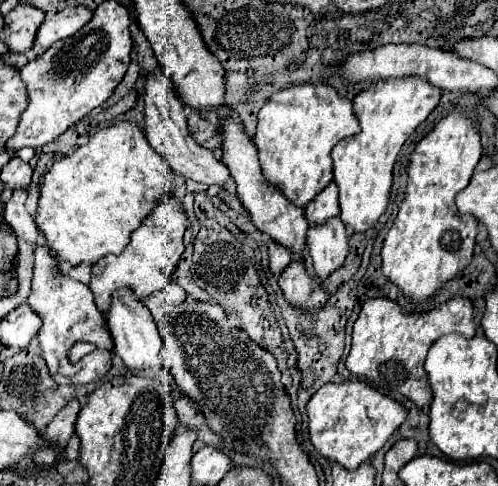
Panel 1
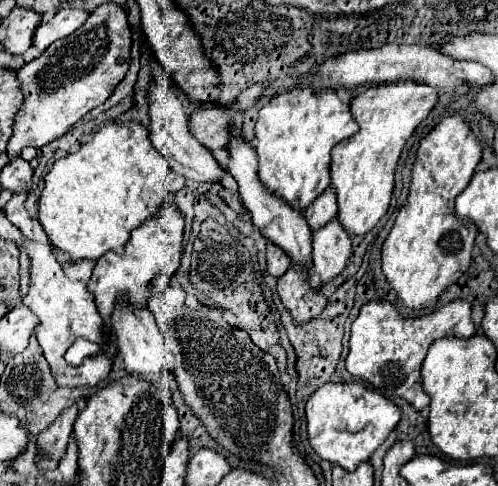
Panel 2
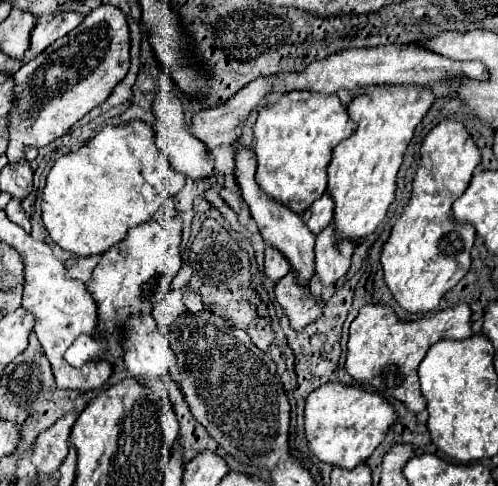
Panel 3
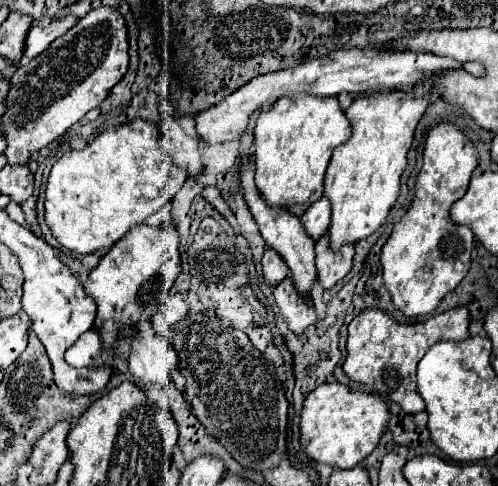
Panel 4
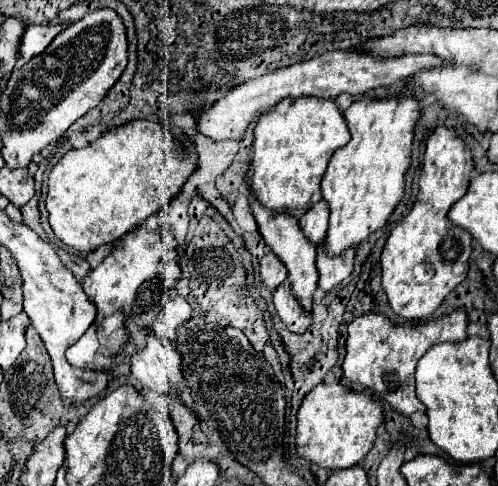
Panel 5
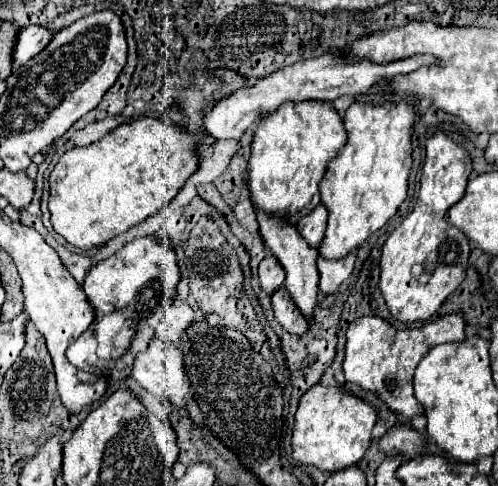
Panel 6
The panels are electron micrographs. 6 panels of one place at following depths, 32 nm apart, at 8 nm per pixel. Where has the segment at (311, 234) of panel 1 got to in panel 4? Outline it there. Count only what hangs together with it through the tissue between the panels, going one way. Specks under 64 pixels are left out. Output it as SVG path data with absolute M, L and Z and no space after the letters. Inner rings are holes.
M328 234L316 242L316 270L318 282L324 290L334 288L340 280L348 276L352 270L354 246L344 246L340 252L332 252L328 248Z

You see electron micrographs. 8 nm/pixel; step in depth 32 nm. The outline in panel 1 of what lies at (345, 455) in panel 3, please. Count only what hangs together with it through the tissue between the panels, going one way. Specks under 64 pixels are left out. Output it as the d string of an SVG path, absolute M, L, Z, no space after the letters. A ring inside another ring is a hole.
M360 380L354 382L330 382L324 384L306 406L308 432L312 446L330 462L336 462L348 470L356 470L358 464L370 460L370 456L384 446L392 432L404 422L406 410L392 398L376 392Z

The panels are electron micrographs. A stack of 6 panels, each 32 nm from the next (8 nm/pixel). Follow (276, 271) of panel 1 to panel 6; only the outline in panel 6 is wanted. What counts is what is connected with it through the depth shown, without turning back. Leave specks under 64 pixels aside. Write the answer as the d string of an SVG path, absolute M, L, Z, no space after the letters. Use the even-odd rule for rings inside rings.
M266 256L260 266L258 266L258 280L260 280L260 288L266 292L266 294L274 294L282 282L284 282L284 270L282 266L276 262L274 256Z

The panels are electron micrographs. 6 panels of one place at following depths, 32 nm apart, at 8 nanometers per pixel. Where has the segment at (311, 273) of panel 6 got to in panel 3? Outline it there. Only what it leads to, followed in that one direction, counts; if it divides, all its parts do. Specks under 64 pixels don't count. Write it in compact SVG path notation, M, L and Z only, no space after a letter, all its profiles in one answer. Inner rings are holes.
M238 148L238 152L236 152L236 164L234 164L234 176L238 180L240 194L242 194L244 202L248 204L248 208L252 212L252 218L256 220L264 242L284 254L284 258L288 260L292 272L296 272L298 284L302 288L308 288L310 280L314 276L314 236L304 226L304 222L302 222L302 218L298 214L294 214L292 210L288 210L284 204L268 200L268 196L258 188L258 184L254 180L254 174L256 174L254 154L250 150L246 150L246 148Z

